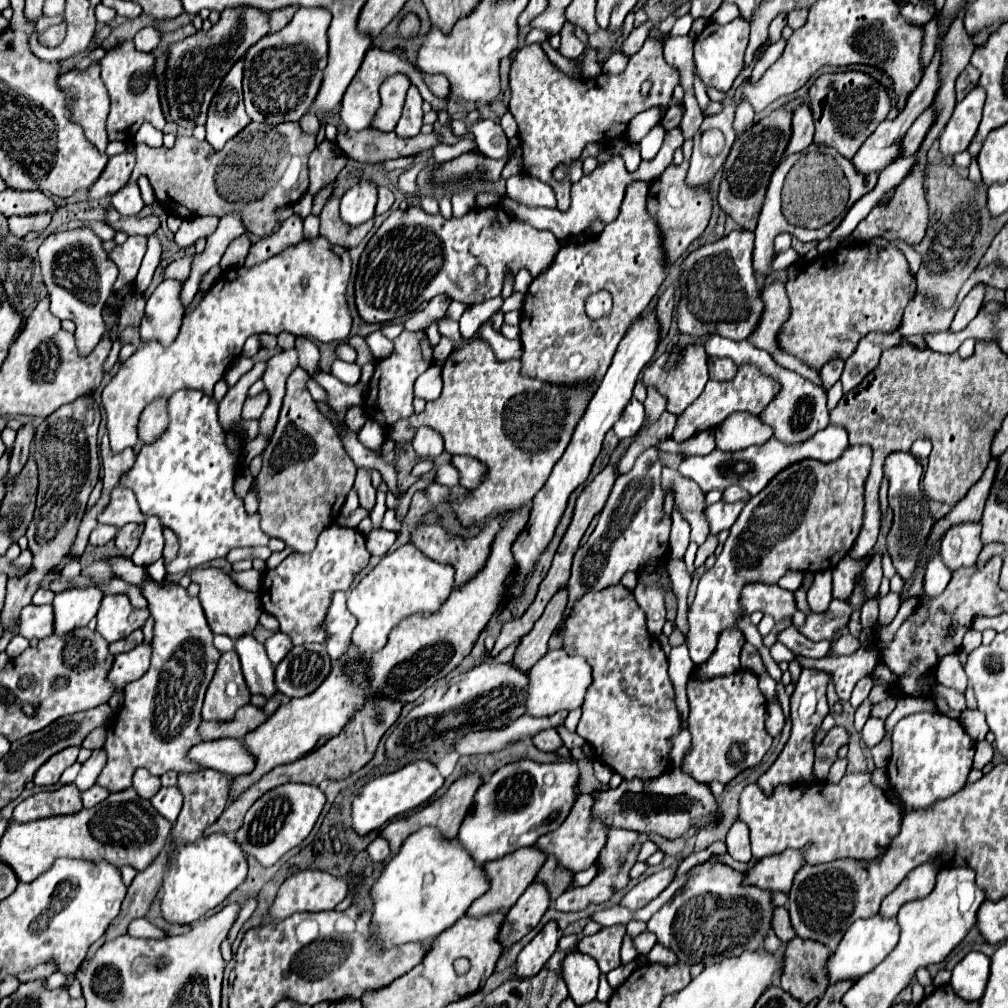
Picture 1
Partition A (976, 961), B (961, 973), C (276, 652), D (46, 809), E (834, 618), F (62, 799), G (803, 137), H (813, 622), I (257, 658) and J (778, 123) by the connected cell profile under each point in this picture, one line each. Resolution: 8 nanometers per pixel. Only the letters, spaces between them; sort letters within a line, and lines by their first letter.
A B
C
D F
E H
G
I
J

